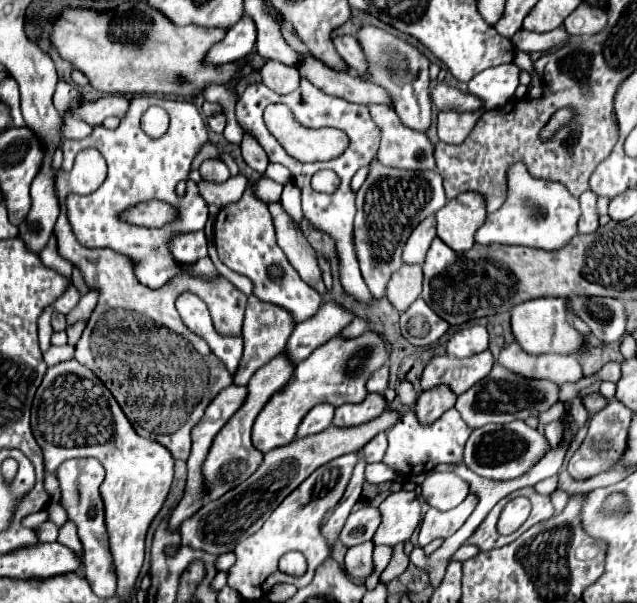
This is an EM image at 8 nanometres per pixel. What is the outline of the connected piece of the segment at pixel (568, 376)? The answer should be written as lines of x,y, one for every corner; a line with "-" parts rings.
511,343
501,351
499,363
513,373
535,379
551,379
557,383
579,381
583,377
581,365
573,355
529,355
523,353
517,343

